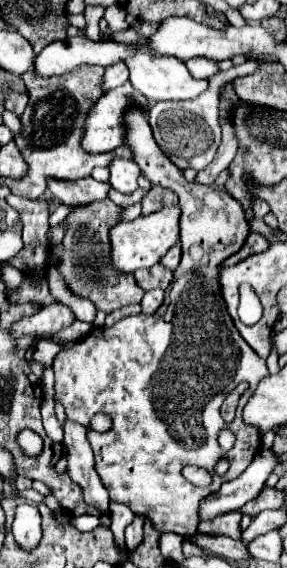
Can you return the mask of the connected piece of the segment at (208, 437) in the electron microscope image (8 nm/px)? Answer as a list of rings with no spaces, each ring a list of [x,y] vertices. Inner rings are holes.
[[[140,110],[128,112],[126,124],[130,126],[126,144],[130,144],[134,152],[134,162],[140,166],[142,174],[152,184],[174,190],[180,198],[182,260],[174,270],[174,278],[170,282],[170,290],[166,294],[164,304],[152,316],[136,314],[120,320],[112,328],[104,328],[104,326],[92,328],[92,332],[84,340],[74,342],[74,346],[68,348],[68,352],[64,350],[58,352],[52,366],[56,376],[56,398],[64,404],[68,420],[86,426],[88,440],[96,458],[96,472],[102,478],[102,484],[108,490],[110,500],[126,504],[138,516],[150,518],[160,532],[176,532],[182,536],[190,536],[198,528],[198,502],[208,494],[212,494],[214,490],[218,490],[222,482],[238,478],[254,460],[254,456],[262,450],[260,430],[244,422],[242,410],[250,400],[250,396],[254,394],[254,388],[270,372],[266,368],[266,360],[260,360],[260,356],[256,356],[256,352],[252,352],[252,348],[244,344],[240,332],[236,332],[236,326],[226,310],[222,298],[222,286],[220,286],[222,262],[242,248],[250,232],[250,226],[244,208],[224,188],[204,186],[204,184],[188,182],[184,178],[182,170],[178,170],[164,156],[164,152],[160,152],[158,144],[152,138],[152,130],[148,128],[148,118],[144,112]],[[244,380],[250,384],[250,388],[246,394],[240,396],[236,418],[230,424],[230,430],[236,436],[236,442],[230,448],[230,458],[228,458],[230,470],[224,476],[216,476],[214,464],[218,458],[224,456],[218,444],[218,432],[228,428],[220,414],[220,406],[226,400],[228,392],[232,392]],[[202,392],[218,392],[218,394],[214,394],[208,402],[204,402]],[[98,412],[108,414],[112,418],[112,428],[108,432],[96,432],[90,428],[90,420]],[[186,464],[196,464],[206,468],[212,474],[212,484],[208,488],[198,488],[190,484],[180,474],[180,470]]]

